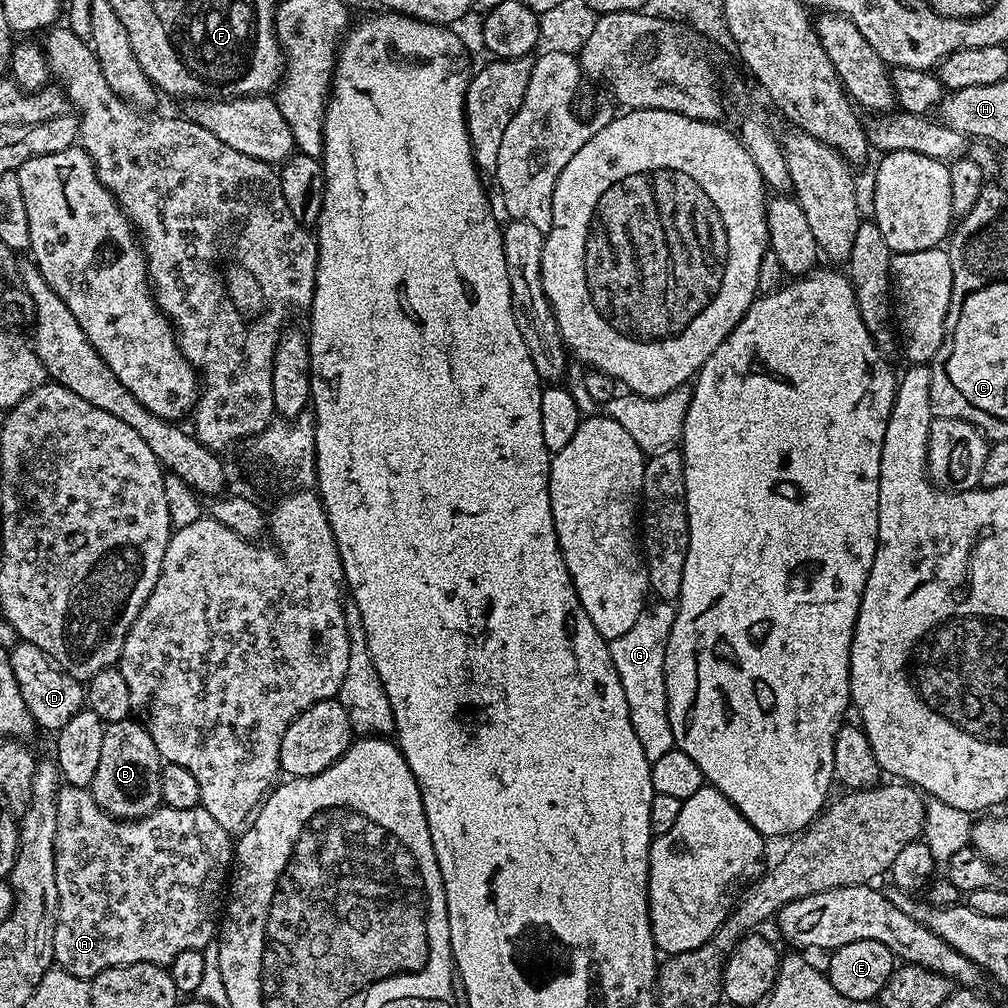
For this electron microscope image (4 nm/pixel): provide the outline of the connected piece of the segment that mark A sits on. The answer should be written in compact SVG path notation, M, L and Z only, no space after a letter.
M61 787L56 794L58 828L56 830L56 885L58 886L58 906L56 907L56 929L54 930L55 963L70 974L91 978L107 968L117 968L123 964L171 965L182 950L202 950L218 932L218 921L222 916L222 897L226 892L226 881L234 864L234 840L210 814L202 807L190 810L174 810L163 806L156 808L141 820L117 820L92 797L88 788Z

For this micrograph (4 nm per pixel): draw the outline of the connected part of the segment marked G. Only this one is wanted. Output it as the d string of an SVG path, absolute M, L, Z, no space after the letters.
M652 602L638 614L638 622L608 645L608 653L618 670L622 690L626 694L626 706L630 710L630 722L638 742L642 742L642 754L648 761L662 758L662 754L673 751L676 739L670 730L668 717L668 695L666 694L666 646L670 642L670 630L674 626L676 604L672 602Z

